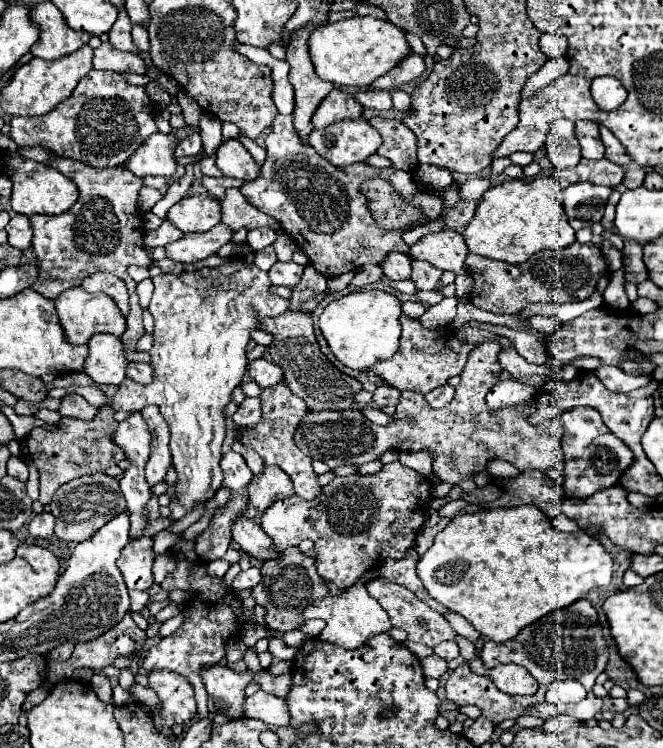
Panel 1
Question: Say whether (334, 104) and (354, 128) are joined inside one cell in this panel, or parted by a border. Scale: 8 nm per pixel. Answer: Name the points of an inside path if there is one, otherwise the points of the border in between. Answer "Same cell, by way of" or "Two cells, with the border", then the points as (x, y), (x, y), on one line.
Two cells, with the border (313, 129), (323, 129), (338, 121), (358, 119), (358, 117), (363, 116)

